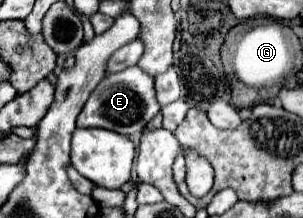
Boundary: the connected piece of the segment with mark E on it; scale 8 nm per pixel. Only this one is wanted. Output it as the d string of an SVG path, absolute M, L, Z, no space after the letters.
M132 66L116 76L106 76L100 86L92 92L86 106L78 116L78 128L106 128L118 134L140 134L146 124L160 112L160 104L156 100L154 78L146 74L142 68Z

